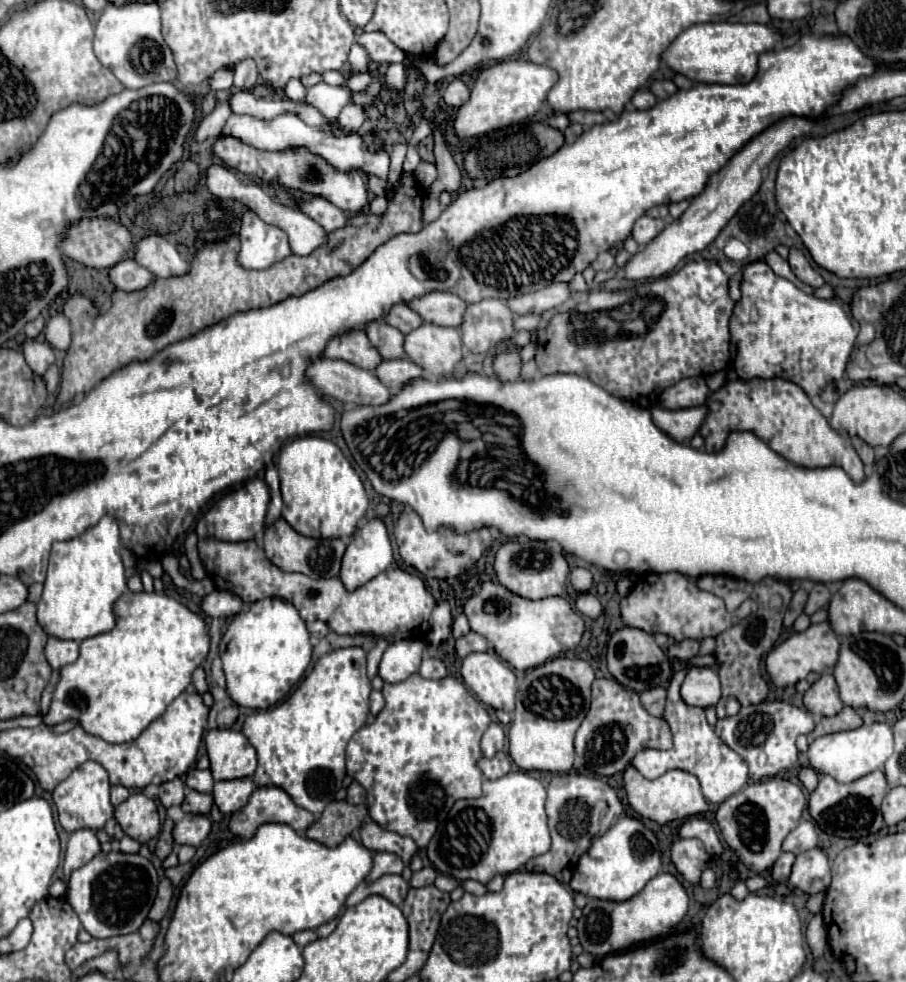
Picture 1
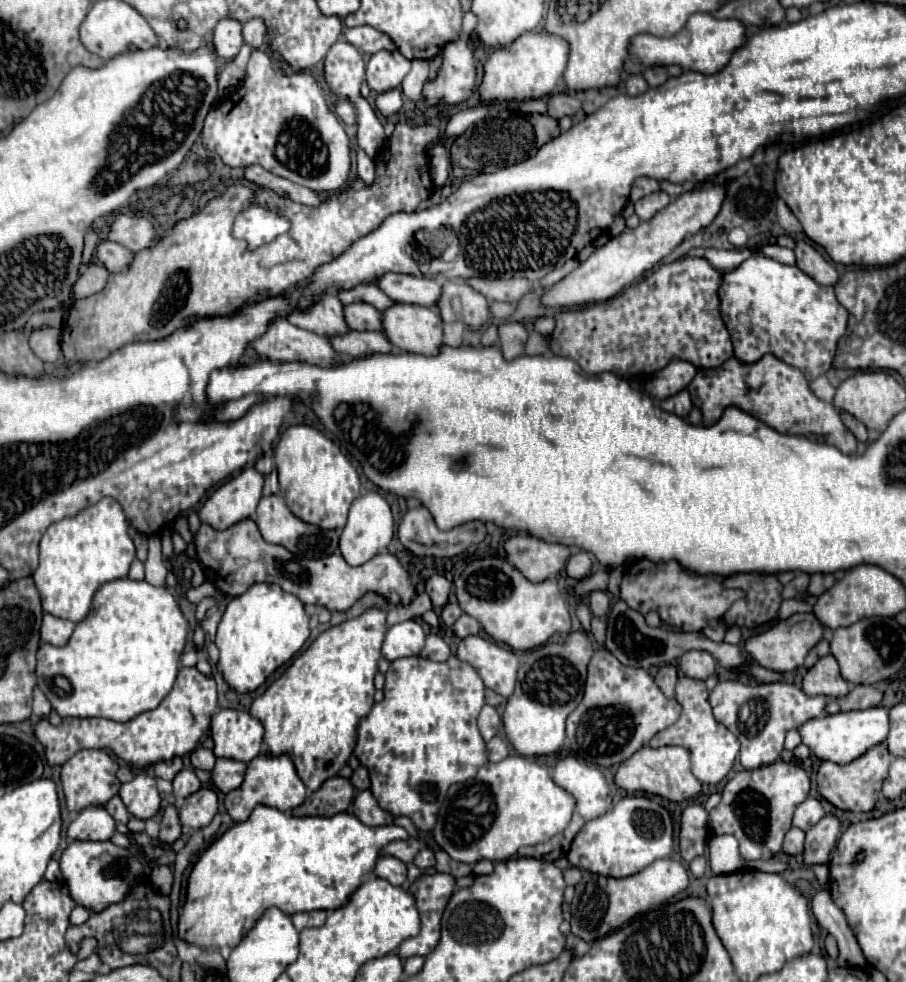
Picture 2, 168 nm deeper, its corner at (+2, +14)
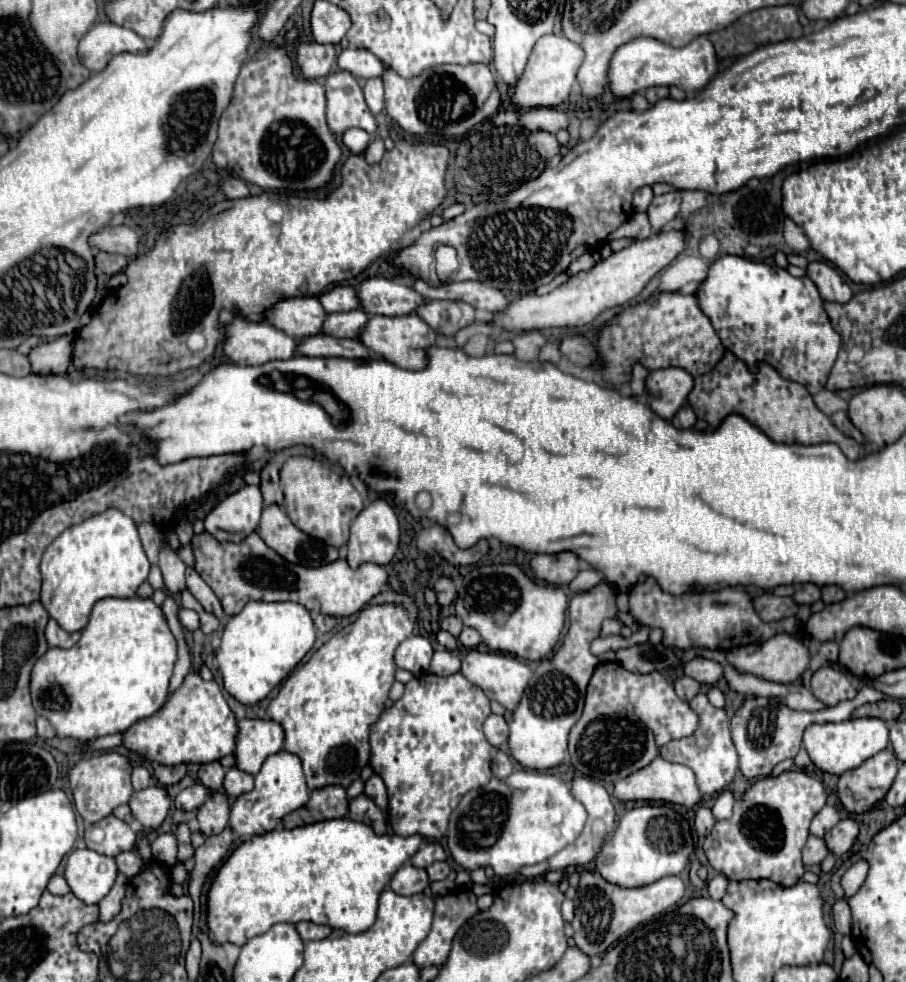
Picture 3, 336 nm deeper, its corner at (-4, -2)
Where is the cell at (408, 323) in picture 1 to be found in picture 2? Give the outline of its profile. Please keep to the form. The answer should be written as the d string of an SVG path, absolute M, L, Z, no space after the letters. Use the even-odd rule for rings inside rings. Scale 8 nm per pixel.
M363 284L363 286L357 286L353 290L343 290L337 296L341 298L343 304L367 302L367 304L373 304L377 310L385 310L385 308L391 308L395 304L381 288L377 288L377 284Z

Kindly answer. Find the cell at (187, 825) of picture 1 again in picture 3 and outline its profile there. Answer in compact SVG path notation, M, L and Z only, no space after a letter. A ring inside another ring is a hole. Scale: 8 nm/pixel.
M213 792L197 812L199 830L205 836L219 834L229 820L229 796L225 792Z

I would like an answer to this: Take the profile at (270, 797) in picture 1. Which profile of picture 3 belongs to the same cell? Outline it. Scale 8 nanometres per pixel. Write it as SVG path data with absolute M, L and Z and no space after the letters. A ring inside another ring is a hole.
M281 750L277 754L271 754L259 774L255 776L255 788L243 796L239 796L233 806L231 806L231 818L229 826L239 834L239 836L257 836L257 834L267 834L271 832L277 824L281 824L283 816L301 808L309 800L309 788L305 784L305 776L301 770L301 760L299 756Z

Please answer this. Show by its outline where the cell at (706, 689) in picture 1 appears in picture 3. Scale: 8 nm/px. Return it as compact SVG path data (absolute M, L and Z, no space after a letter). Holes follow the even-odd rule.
M695 656L683 664L683 672L685 672L685 676L695 678L701 684L713 684L723 676L723 664L719 664L711 658Z

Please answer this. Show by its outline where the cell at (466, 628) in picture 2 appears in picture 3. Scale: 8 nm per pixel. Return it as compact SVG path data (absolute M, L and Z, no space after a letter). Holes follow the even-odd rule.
M463 628L459 638L457 638L465 648L477 648L477 644L481 642L481 636L475 628Z

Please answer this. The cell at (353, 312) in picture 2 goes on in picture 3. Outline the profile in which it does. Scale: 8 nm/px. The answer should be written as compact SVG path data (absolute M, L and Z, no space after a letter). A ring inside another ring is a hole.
M359 308L351 312L333 312L327 314L327 320L323 322L323 334L337 338L357 338L365 322L367 314Z

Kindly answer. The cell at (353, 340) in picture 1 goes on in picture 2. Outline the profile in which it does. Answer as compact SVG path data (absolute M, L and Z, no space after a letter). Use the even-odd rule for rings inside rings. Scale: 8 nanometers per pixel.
M335 294L323 296L317 304L309 308L309 312L293 312L287 316L287 320L303 330L333 338L333 336L345 336L351 332L349 324L345 324L345 312L341 300L337 300Z

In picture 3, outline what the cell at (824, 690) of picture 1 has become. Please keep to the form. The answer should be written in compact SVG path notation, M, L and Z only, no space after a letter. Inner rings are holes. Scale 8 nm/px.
M821 666L811 678L811 692L827 706L835 706L843 700L855 698L857 688L851 678L847 678L839 670L831 666Z

